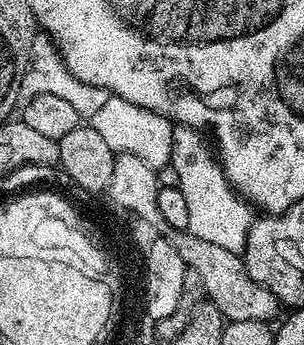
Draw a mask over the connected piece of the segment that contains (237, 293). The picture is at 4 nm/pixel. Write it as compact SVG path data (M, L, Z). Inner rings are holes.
M169 229L169 241L179 251L179 259L183 259L186 269L196 271L199 283L203 283L206 298L219 307L219 311L230 321L264 321L272 322L272 317L279 310L279 302L267 287L255 283L245 270L244 260L238 254L227 251L227 247L219 247L219 243L207 243L207 239L199 239L195 234L180 229Z

